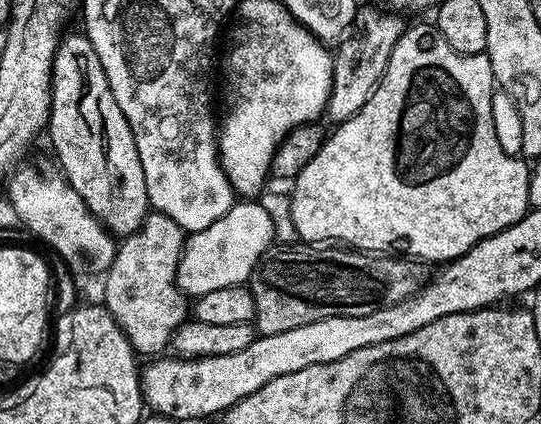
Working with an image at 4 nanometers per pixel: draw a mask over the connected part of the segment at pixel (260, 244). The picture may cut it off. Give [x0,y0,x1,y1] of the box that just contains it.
[176,201,276,296]

